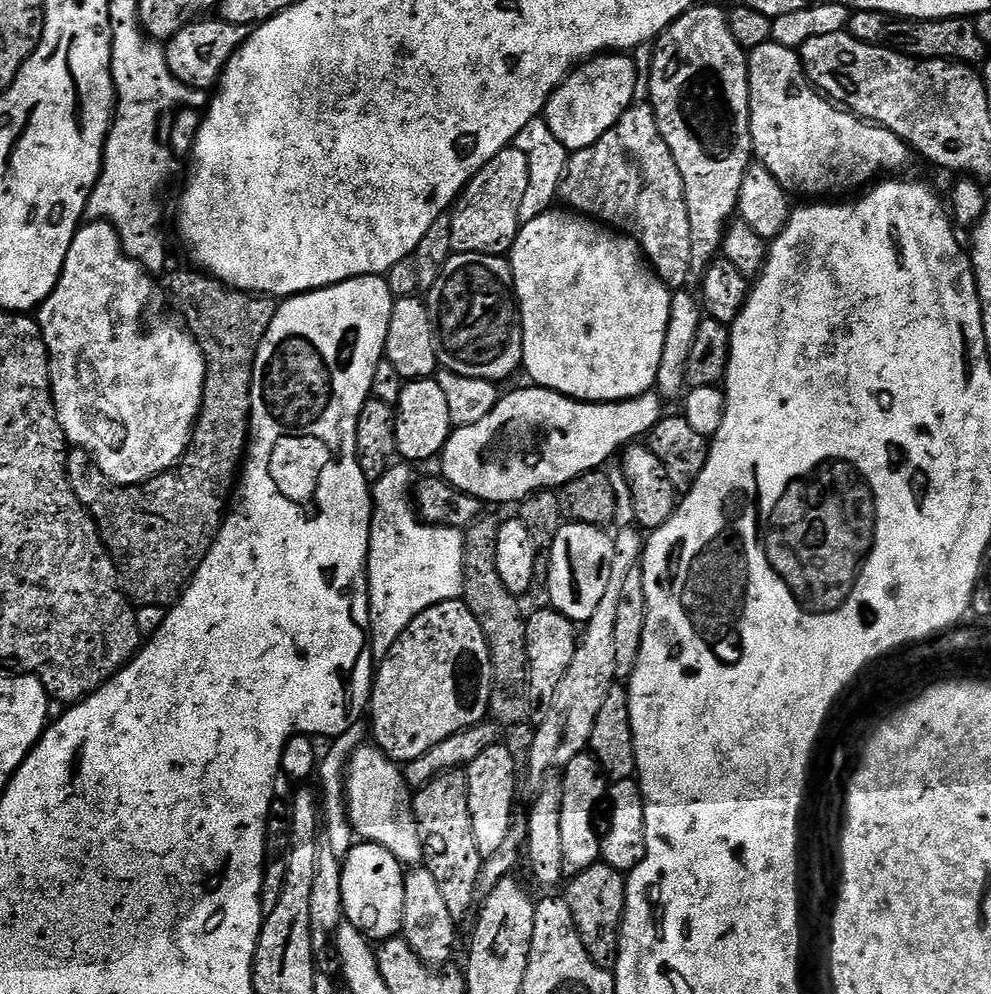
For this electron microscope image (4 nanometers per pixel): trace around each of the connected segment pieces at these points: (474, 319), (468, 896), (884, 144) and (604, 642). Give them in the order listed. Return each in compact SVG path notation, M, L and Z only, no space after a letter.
M455 253L446 262L438 282L427 289L426 303L436 328L436 359L441 369L493 382L521 371L524 327L520 324L512 266L504 256Z
M453 770L434 777L426 787L413 795L412 812L416 815L418 838L422 844L423 867L434 874L434 882L438 882L438 890L450 910L450 918L464 922L468 915L473 915L478 904L482 863L480 851L474 842L467 771Z
M771 42L751 49L748 52L748 85L750 134L755 159L762 166L766 166L766 170L770 170L774 178L778 178L785 192L797 192L800 196L808 196L804 198L828 198L833 192L836 195L833 197L840 198L843 197L840 196L843 192L852 192L860 187L863 189L885 174L903 173L900 171L907 166L910 155L908 143L890 130L862 120L853 112L837 106L817 91L808 75L804 73L804 65L800 62L797 49L778 46Z
M636 526L624 528L615 533L614 566L610 574L610 586L606 586L606 594L602 602L594 609L594 618L586 621L579 637L574 662L570 662L570 670L562 674L562 682L558 682L558 694L554 694L554 702L550 710L539 721L534 734L534 746L528 751L528 784L532 790L544 787L552 771L563 770L581 752L588 748L590 734L594 730L594 718L598 718L598 709L606 694L610 694L612 685L617 683L614 670L614 621L618 611L618 602L622 598L622 582L632 568L641 563L644 554L645 537Z

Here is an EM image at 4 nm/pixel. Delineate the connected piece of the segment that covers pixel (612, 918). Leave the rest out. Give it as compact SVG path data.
M598 862L567 881L566 899L578 938L586 946L586 954L600 968L615 969L620 953L620 927L624 921L626 890L628 882L625 873L614 870L610 865Z

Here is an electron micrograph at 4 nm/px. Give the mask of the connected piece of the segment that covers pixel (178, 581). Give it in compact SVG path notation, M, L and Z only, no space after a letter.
M191 270L192 272L172 272L169 271L163 277L164 284L168 288L172 288L172 304L181 312L183 323L189 332L195 336L196 341L200 344L200 349L204 352L204 359L208 362L208 377L204 383L204 405L200 407L200 416L196 419L196 429L192 432L192 445L188 448L188 453L183 456L175 468L171 468L169 472L163 472L161 476L156 476L152 480L147 480L144 484L114 484L104 479L104 475L100 472L100 467L93 464L92 456L88 452L82 451L80 448L72 448L68 453L68 481L74 490L74 494L78 498L78 502L82 502L82 506L92 515L96 522L96 528L100 532L100 537L104 540L104 546L108 553L112 556L113 562L116 563L116 569L120 572L122 587L131 603L144 608L161 608L167 609L176 603L183 594L185 588L192 583L192 575L198 570L200 563L206 558L206 554L212 549L212 544L216 540L216 536L220 533L220 526L224 523L224 517L230 508L230 497L234 492L234 485L238 480L238 473L242 468L242 461L246 456L246 449L250 439L250 421L252 419L252 375L254 374L254 362L258 354L258 346L262 342L262 338L266 338L266 330L270 330L270 322L274 322L274 314L276 313L278 304L271 296L257 294L255 292L238 292L234 288L223 284L221 280L215 280L213 276L207 275L199 270Z

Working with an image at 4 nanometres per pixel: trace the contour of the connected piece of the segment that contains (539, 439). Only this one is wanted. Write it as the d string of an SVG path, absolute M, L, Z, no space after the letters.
M527 387L509 396L501 395L482 422L453 431L442 453L443 479L489 505L515 505L533 492L569 484L589 471L591 456L619 453L625 447L624 432L638 427L644 416L644 396L615 402L581 402L548 388Z

